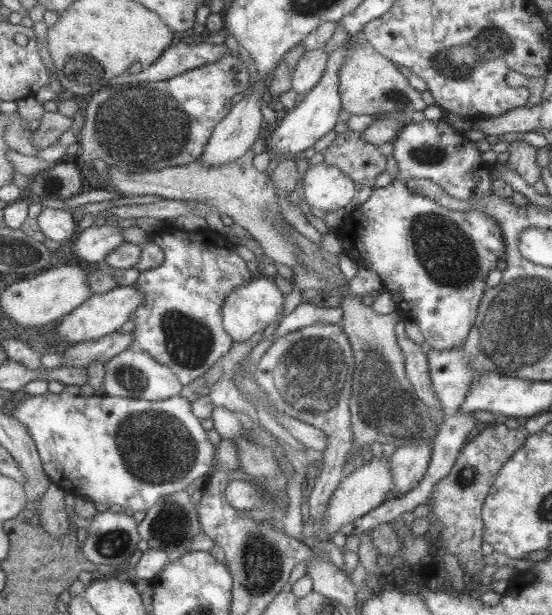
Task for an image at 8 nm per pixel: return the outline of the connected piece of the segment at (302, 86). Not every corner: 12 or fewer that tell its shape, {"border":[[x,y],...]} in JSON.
{"border":[[324,48],[306,51],[290,82],[296,94],[309,93],[321,79]]}

